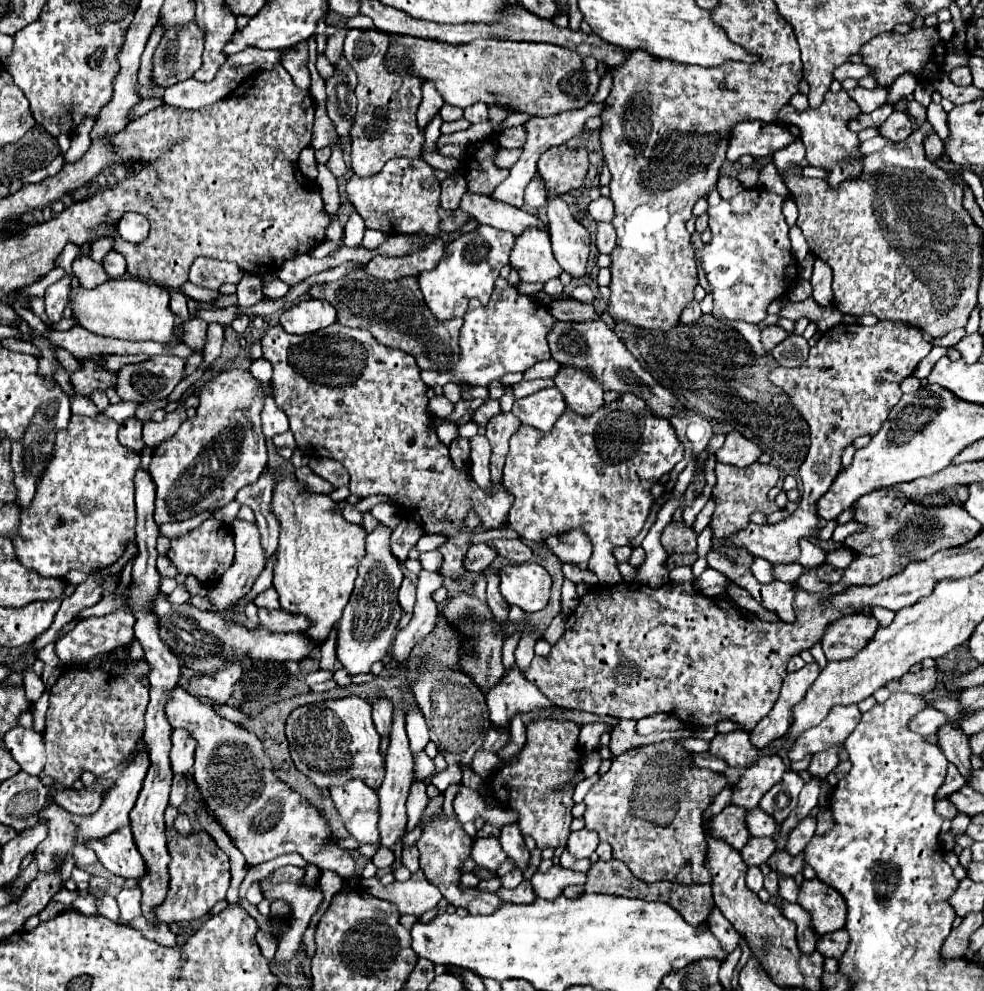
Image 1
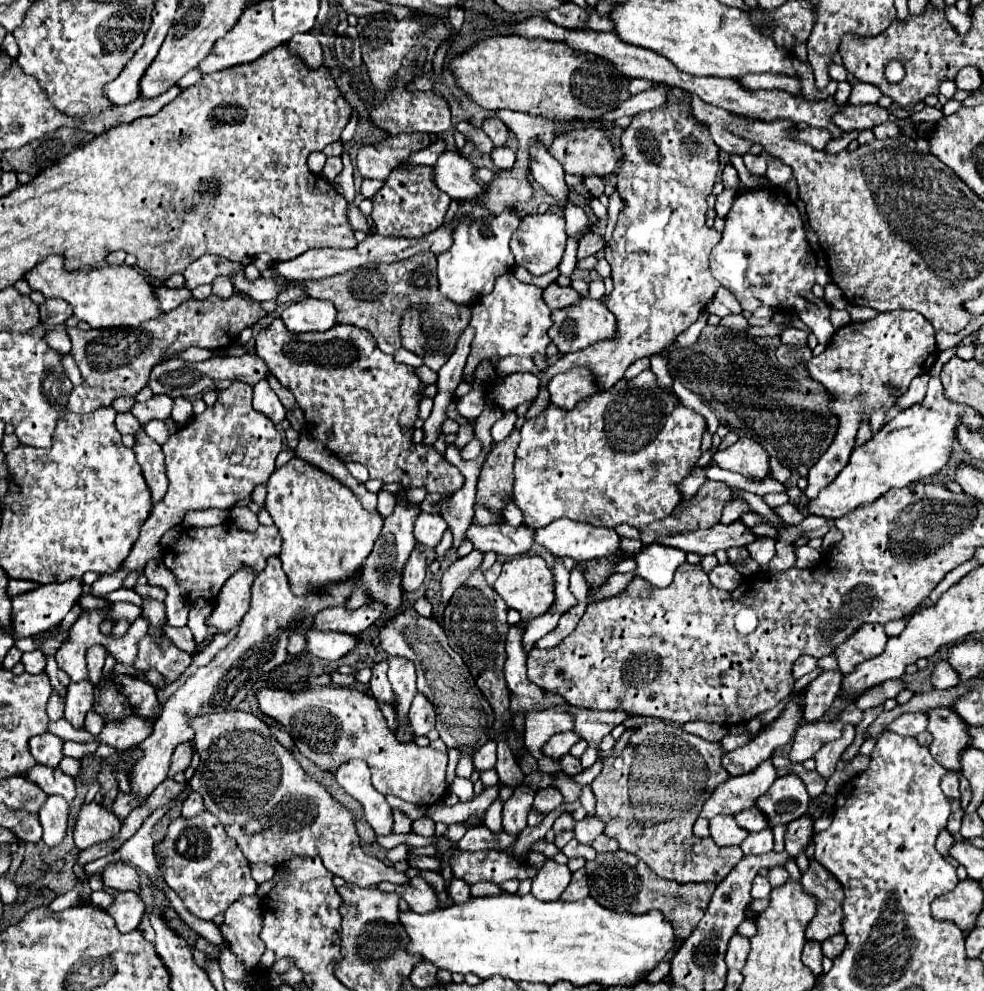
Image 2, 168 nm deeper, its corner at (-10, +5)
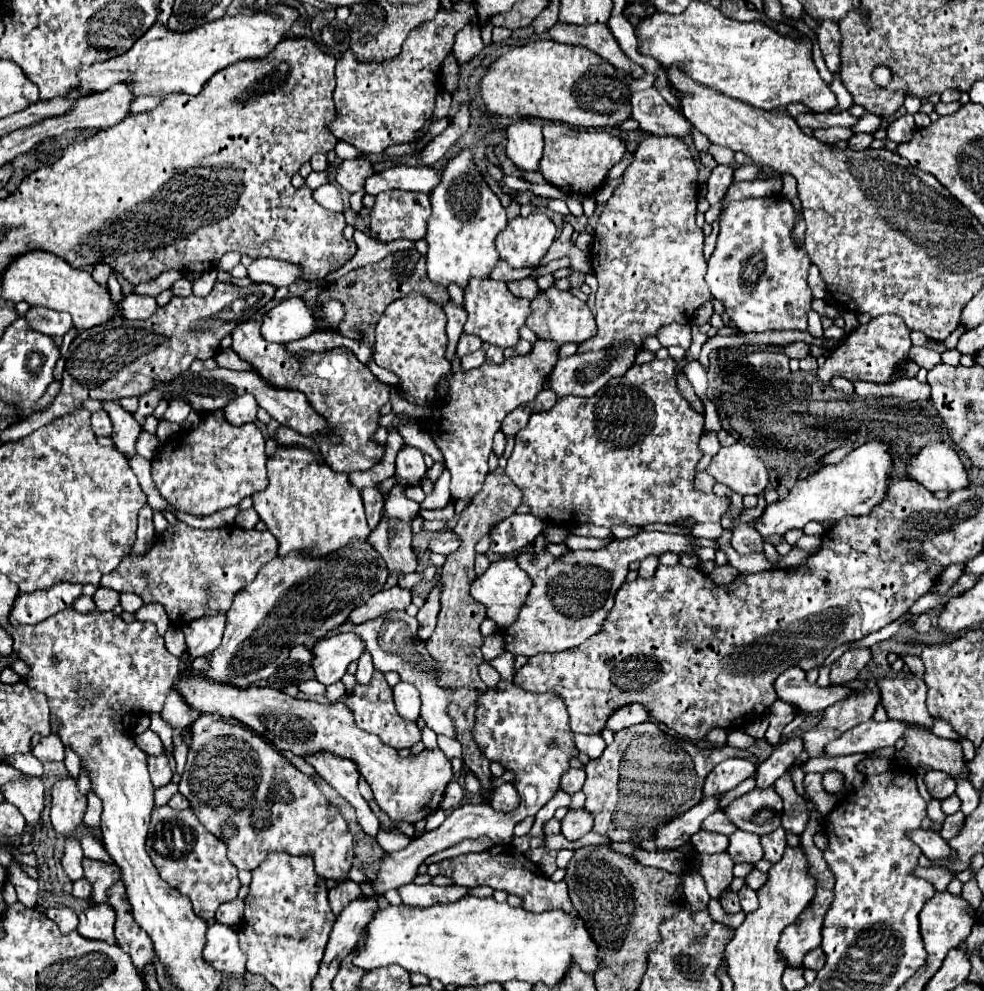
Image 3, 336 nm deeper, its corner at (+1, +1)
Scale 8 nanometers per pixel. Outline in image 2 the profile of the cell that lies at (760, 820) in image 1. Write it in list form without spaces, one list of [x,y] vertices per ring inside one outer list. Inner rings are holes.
[[[755,806],[749,810],[743,810],[735,818],[737,818],[737,824],[749,832],[759,832],[763,828],[769,828],[769,822],[765,822],[765,814],[761,814],[761,810],[757,810]]]

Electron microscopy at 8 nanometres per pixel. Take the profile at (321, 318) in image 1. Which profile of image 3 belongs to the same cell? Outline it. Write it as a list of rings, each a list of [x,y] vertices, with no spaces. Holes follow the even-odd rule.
[[[288,298],[264,314],[260,334],[266,342],[286,344],[310,336],[314,326],[316,320],[310,308],[300,298]]]

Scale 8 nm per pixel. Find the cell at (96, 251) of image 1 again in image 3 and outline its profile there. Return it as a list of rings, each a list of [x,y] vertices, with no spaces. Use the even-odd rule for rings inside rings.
[[[98,264],[98,266],[94,266],[94,270],[92,270],[92,278],[94,278],[98,284],[102,284],[102,286],[106,286],[110,274],[112,274],[112,268],[110,268],[110,266],[104,266],[104,264]]]

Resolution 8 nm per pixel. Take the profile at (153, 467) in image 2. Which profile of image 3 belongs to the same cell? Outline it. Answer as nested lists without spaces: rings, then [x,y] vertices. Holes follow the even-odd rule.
[[[102,402],[102,410],[108,412],[112,420],[112,440],[122,454],[136,454],[134,444],[140,434],[140,428],[130,412],[126,412],[118,402]]]

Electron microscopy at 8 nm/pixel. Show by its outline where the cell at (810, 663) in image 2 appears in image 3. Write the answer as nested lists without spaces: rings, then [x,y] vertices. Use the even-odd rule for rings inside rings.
[[[798,666],[782,672],[774,682],[780,700],[792,704],[800,712],[822,712],[834,702],[846,698],[850,690],[846,686],[819,687],[806,680],[806,672]]]

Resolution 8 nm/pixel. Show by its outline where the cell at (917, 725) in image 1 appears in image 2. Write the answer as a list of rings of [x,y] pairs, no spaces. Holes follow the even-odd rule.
[[[925,712],[903,714],[895,722],[891,722],[887,726],[887,730],[897,732],[901,736],[917,736],[919,732],[925,732],[927,730],[927,722],[929,722],[929,718],[925,718]]]

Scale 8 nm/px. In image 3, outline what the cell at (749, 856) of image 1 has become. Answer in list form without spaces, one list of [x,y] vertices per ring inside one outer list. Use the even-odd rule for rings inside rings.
[[[736,830],[734,834],[728,836],[730,838],[730,846],[728,846],[728,854],[730,858],[738,864],[738,862],[758,862],[762,858],[762,846],[760,846],[760,836],[750,834],[750,832],[742,832]]]

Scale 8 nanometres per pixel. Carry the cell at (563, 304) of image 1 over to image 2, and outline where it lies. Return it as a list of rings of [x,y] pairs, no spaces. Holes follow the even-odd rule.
[[[549,284],[543,290],[543,298],[545,298],[545,304],[551,310],[561,310],[561,308],[569,308],[569,306],[577,304],[583,296],[579,292],[575,292],[573,288],[563,288],[563,286],[557,286],[557,284]]]

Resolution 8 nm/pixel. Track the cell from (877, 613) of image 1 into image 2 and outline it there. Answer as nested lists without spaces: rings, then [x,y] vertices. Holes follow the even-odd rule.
[[[903,617],[898,620],[890,621],[884,626],[885,633],[887,636],[897,636],[905,628],[908,617]]]

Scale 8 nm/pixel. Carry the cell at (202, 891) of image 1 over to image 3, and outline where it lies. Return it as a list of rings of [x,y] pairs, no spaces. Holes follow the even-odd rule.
[[[170,806],[154,808],[146,838],[146,850],[154,866],[158,868],[162,880],[166,880],[182,896],[186,896],[200,918],[204,920],[214,918],[220,904],[236,898],[236,892],[240,888],[238,870],[226,856],[226,844],[214,834],[210,834],[190,808],[186,810],[172,810]]]

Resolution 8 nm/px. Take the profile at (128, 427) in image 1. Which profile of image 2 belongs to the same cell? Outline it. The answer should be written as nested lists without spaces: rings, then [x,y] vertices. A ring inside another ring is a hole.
[[[123,412],[123,414],[117,414],[115,426],[121,434],[137,434],[137,428],[141,428],[141,422],[131,412]]]

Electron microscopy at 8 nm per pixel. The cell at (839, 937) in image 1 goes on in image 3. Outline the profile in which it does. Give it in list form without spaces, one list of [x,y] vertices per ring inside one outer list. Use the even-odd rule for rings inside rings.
[[[814,948],[812,952],[806,954],[804,968],[810,968],[810,970],[816,970],[818,972],[824,966],[824,962],[826,962],[826,954],[820,948]]]

